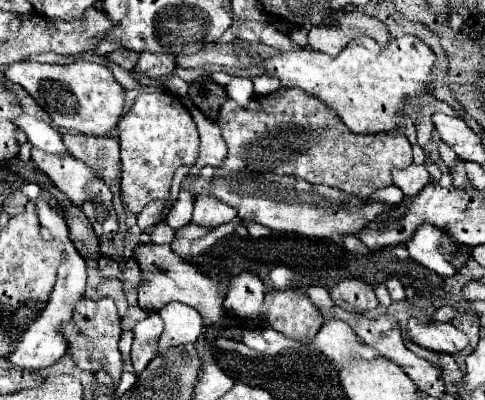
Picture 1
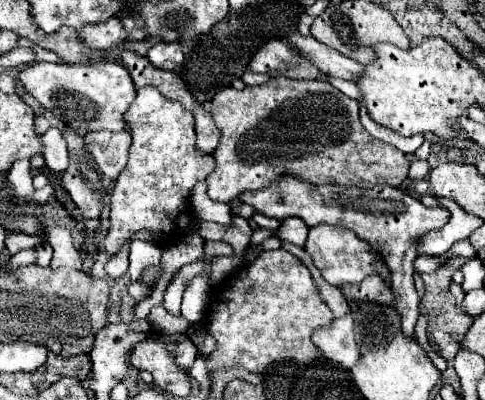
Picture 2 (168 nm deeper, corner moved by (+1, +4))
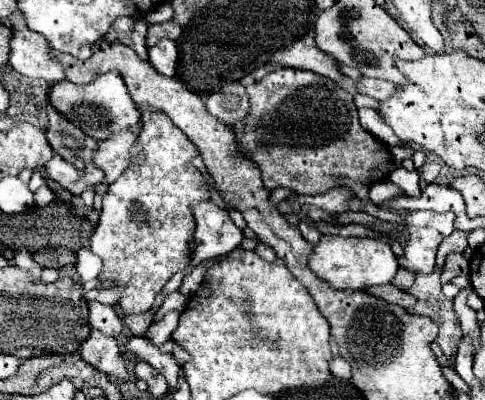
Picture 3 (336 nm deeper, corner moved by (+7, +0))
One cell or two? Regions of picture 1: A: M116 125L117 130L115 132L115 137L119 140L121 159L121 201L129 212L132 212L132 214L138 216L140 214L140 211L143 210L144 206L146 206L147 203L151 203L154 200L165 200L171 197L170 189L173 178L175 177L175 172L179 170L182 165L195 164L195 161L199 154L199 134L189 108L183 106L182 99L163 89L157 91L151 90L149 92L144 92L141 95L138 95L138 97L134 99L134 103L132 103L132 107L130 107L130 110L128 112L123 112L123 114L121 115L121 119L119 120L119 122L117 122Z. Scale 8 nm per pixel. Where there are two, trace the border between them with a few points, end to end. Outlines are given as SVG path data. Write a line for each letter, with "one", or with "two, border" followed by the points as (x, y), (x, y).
A: one

